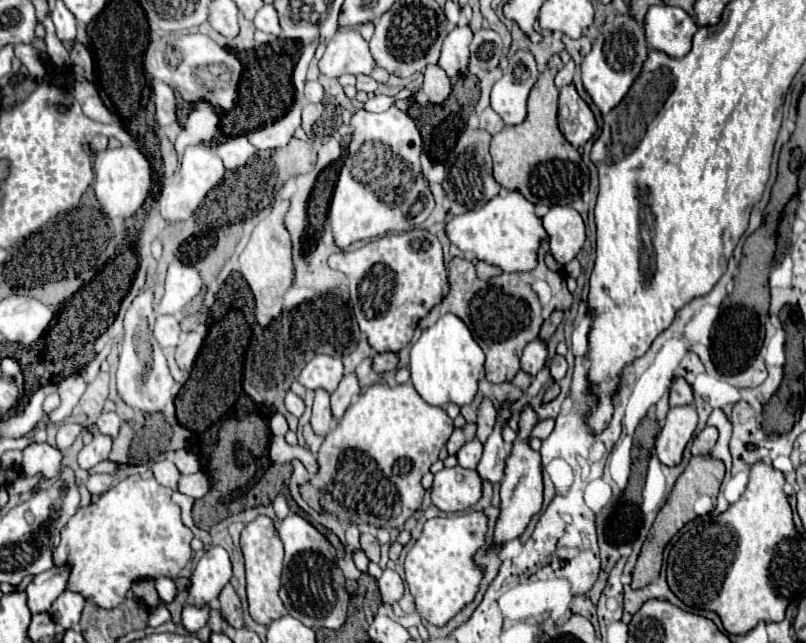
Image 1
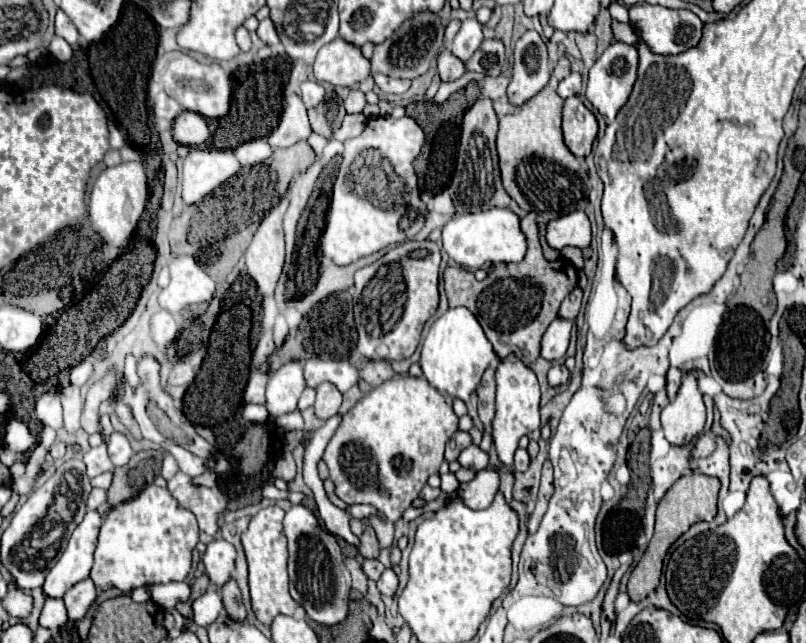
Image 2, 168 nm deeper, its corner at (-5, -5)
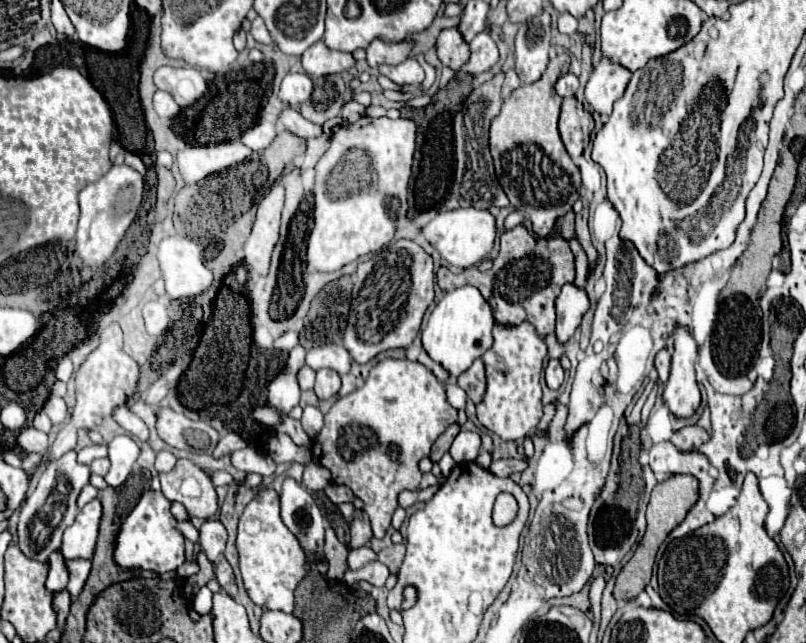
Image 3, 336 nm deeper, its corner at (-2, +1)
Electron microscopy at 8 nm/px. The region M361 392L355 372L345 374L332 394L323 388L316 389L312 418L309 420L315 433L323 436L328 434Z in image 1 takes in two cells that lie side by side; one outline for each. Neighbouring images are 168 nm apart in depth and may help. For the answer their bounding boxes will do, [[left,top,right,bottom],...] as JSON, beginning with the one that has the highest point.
[[331,372,362,424],[309,389,333,435]]

